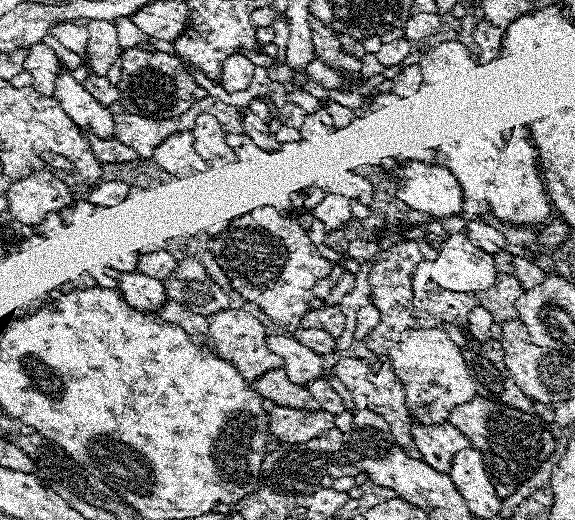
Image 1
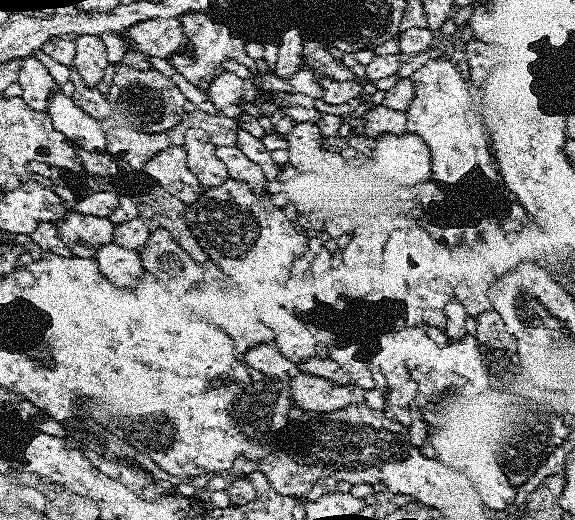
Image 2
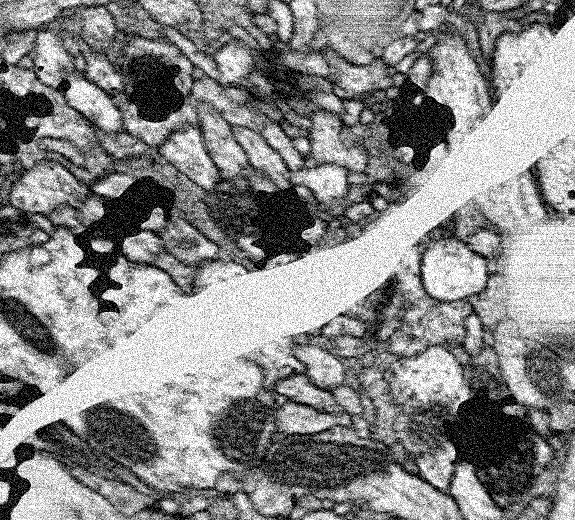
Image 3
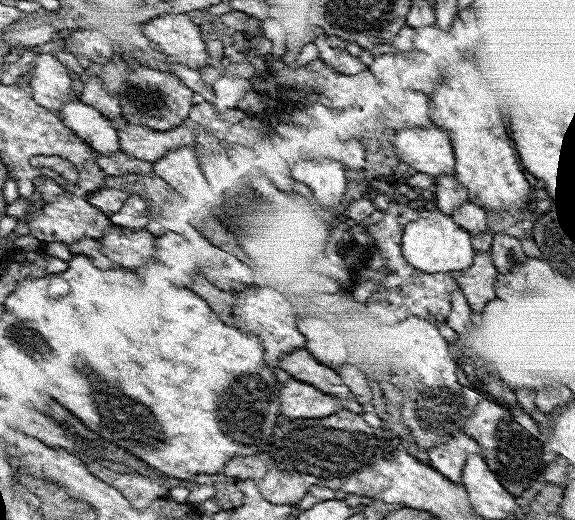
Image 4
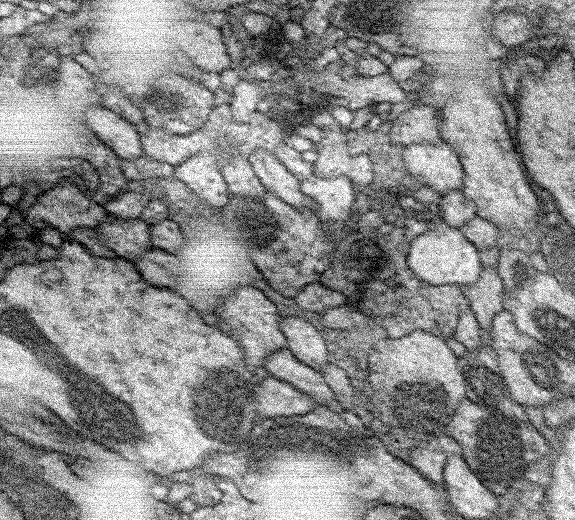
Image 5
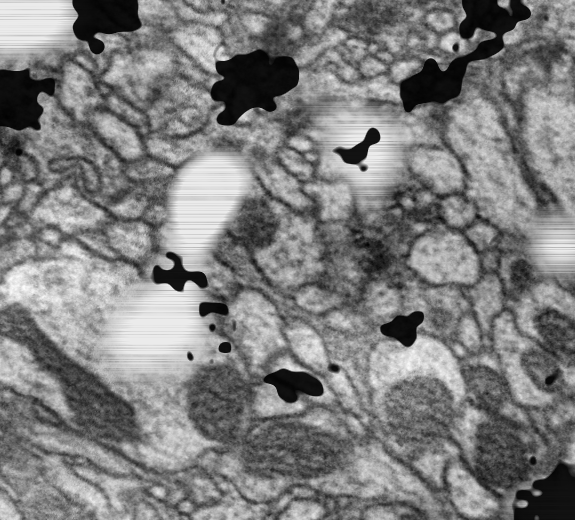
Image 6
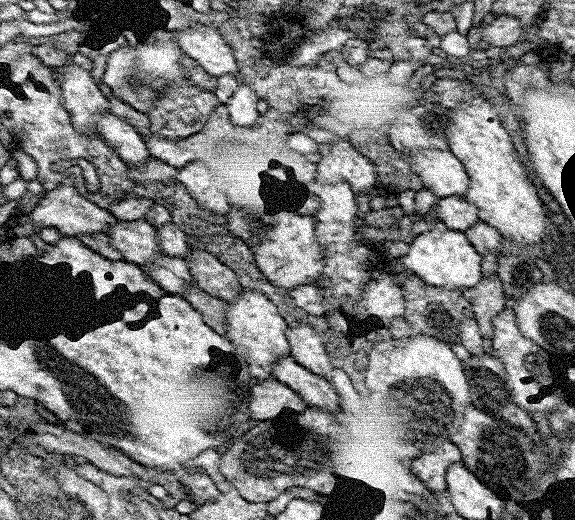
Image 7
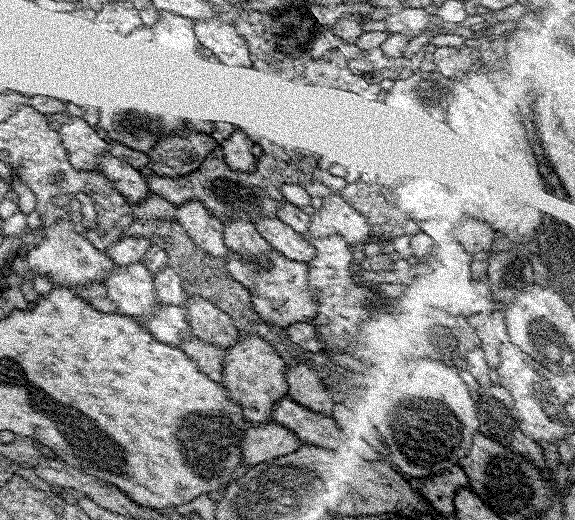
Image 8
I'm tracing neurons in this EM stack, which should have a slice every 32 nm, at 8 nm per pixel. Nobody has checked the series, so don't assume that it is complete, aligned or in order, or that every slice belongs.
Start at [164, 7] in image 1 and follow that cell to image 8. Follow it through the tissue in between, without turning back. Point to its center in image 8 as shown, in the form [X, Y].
[223, 40]

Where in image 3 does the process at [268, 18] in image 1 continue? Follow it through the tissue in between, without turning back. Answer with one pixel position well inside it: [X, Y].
[257, 3]

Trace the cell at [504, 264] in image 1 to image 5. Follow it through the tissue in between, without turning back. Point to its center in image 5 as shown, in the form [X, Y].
[489, 258]

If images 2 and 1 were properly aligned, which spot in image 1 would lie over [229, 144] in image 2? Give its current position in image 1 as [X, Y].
[241, 132]

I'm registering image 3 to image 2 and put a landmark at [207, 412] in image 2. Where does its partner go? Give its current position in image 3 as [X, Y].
[192, 435]

